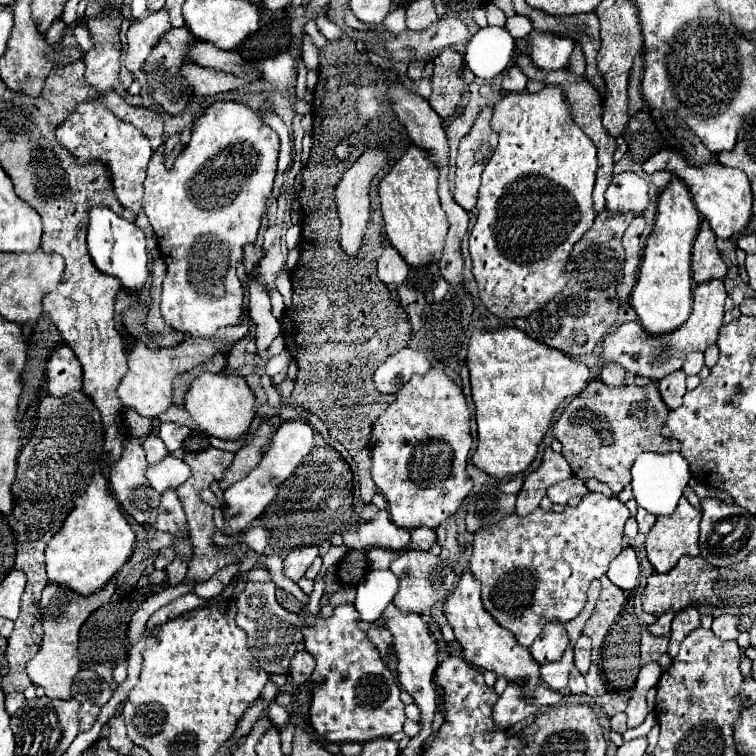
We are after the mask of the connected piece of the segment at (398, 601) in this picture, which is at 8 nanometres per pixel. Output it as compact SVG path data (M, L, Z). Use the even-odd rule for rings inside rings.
M408 549L390 563L390 571L398 577L398 593L394 597L394 605L402 611L412 611L420 615L428 615L436 603L442 603L454 591L458 579L452 567L436 557L432 551Z

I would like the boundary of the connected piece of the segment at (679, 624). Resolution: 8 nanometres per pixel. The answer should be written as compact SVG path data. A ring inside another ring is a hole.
M686 607L680 613L676 613L672 621L672 631L670 631L670 645L668 645L668 655L674 657L678 653L680 643L690 635L690 631L700 627L700 613L696 607Z

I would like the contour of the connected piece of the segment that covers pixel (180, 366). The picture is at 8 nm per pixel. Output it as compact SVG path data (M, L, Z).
M242 319L242 325L236 327L224 327L220 329L212 339L196 339L190 337L182 341L178 347L160 347L150 349L144 343L134 343L134 347L128 353L128 373L118 385L118 397L122 399L122 405L128 409L138 411L142 417L158 417L172 405L172 381L176 375L196 367L202 361L208 361L214 353L228 353L236 341L240 341L250 327L250 319Z

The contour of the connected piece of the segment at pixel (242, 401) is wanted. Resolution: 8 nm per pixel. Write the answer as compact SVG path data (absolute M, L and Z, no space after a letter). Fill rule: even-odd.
M204 373L196 377L184 397L184 411L192 417L200 431L218 439L238 439L250 427L254 419L254 405L256 399L248 389L244 377L240 375L226 375L226 373Z

